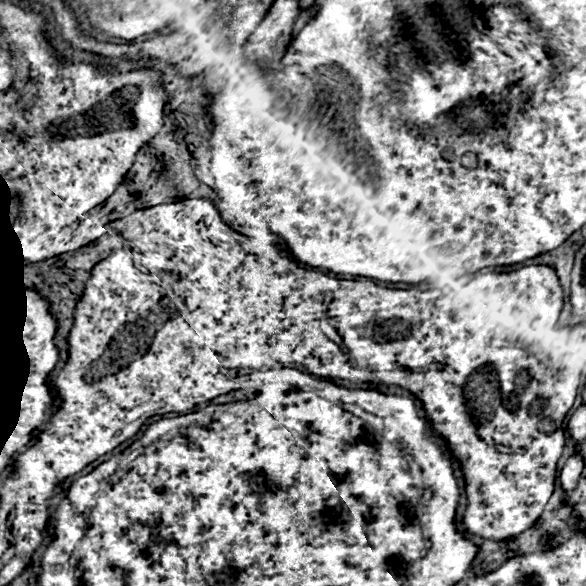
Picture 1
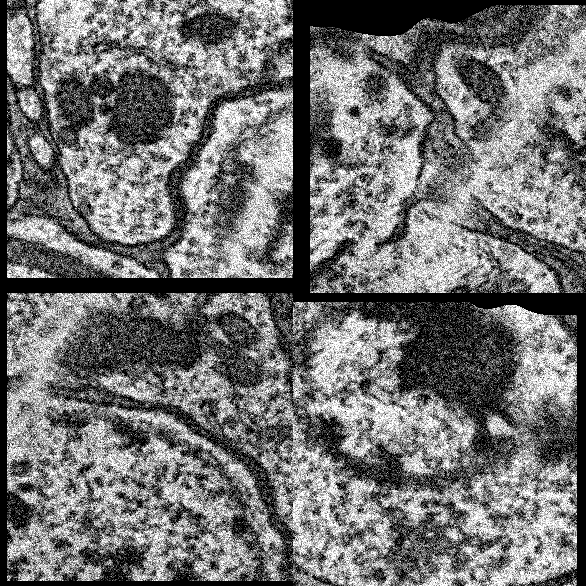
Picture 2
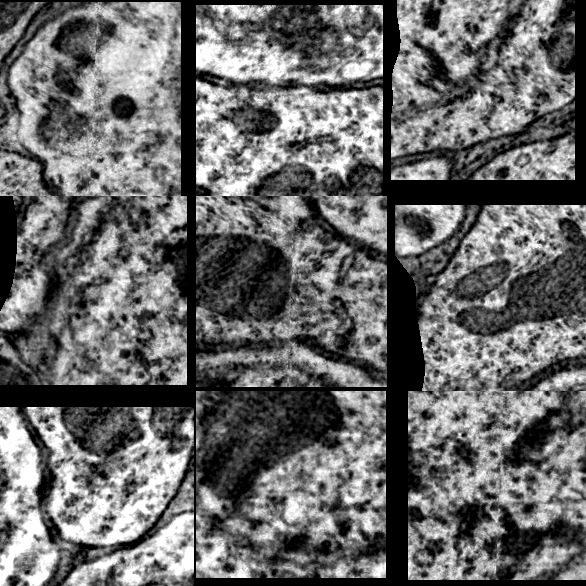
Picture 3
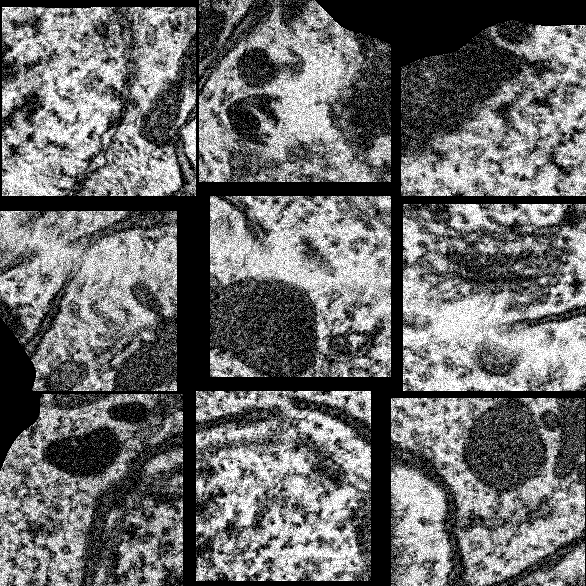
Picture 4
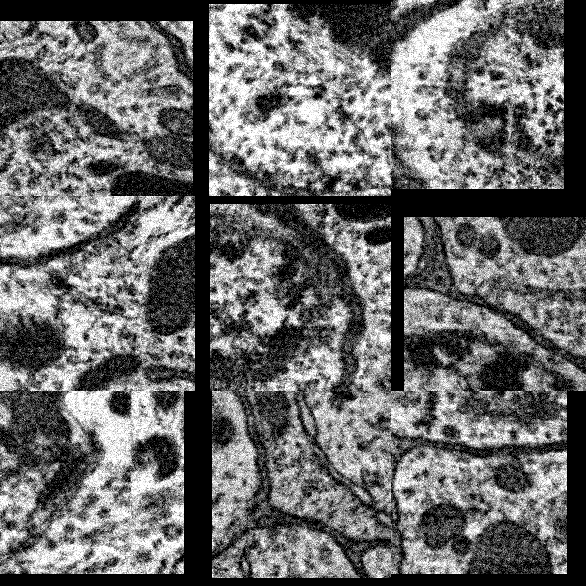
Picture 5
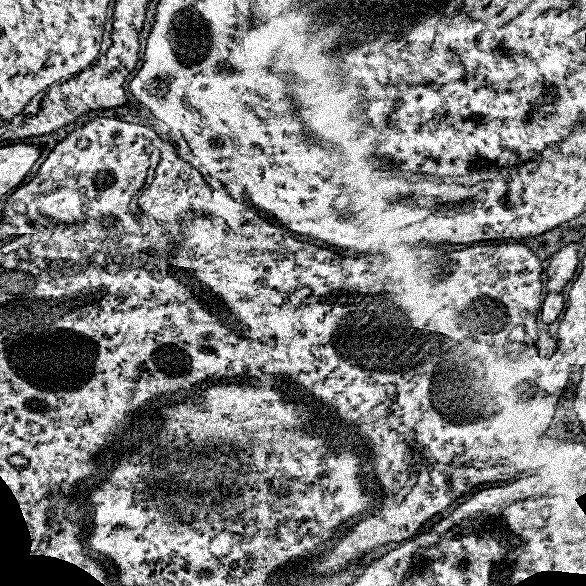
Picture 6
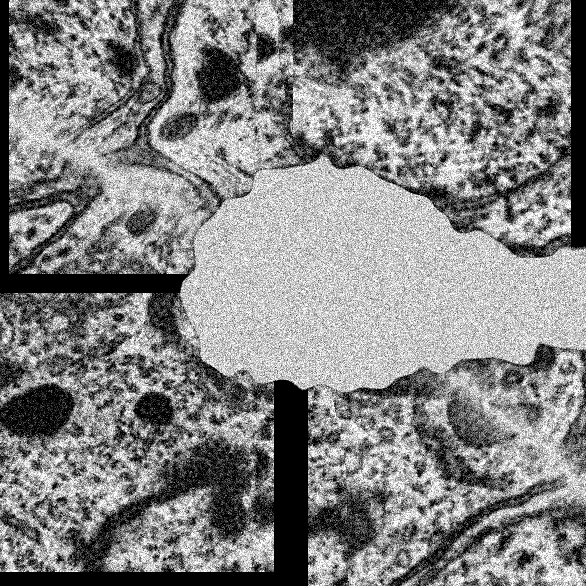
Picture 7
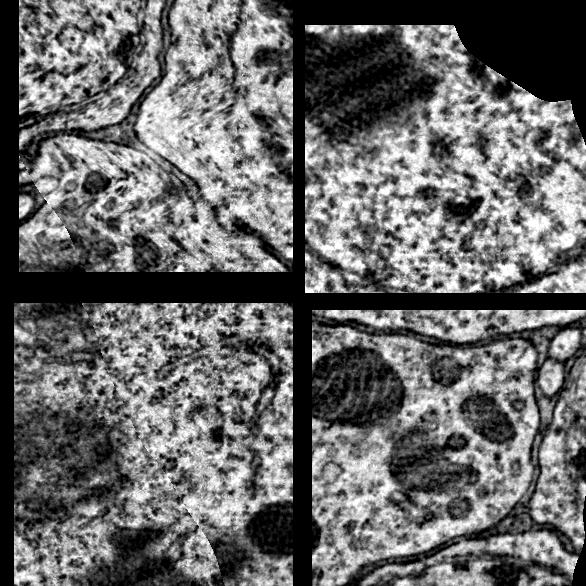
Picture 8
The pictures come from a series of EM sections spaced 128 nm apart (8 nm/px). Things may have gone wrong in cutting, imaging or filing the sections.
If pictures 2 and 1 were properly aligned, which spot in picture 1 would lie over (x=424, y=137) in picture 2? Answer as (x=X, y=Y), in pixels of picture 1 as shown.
(x=195, y=135)

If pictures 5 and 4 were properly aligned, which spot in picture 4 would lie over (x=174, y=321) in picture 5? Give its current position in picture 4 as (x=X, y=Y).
(x=287, y=370)

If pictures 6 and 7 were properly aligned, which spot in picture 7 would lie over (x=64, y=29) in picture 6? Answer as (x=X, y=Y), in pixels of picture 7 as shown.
(x=77, y=73)

